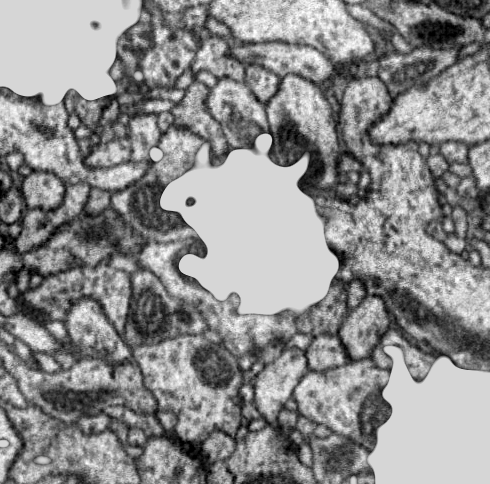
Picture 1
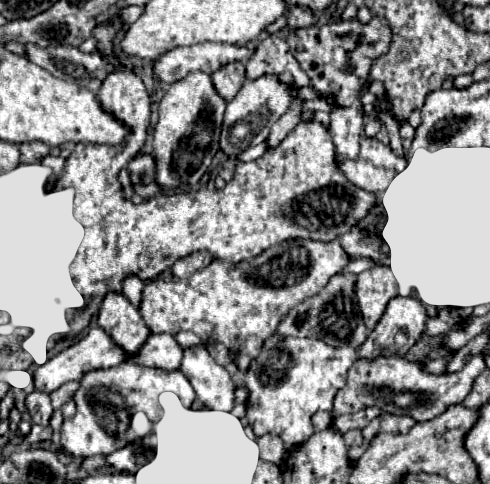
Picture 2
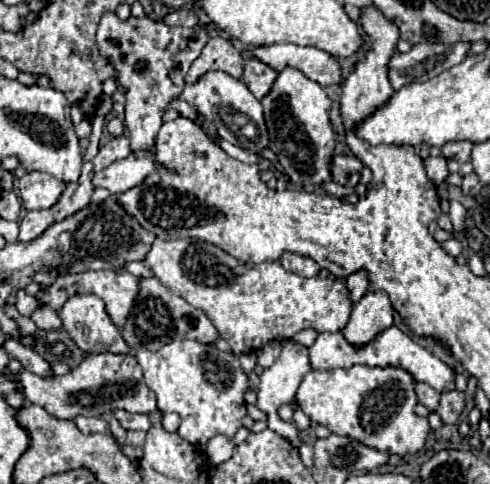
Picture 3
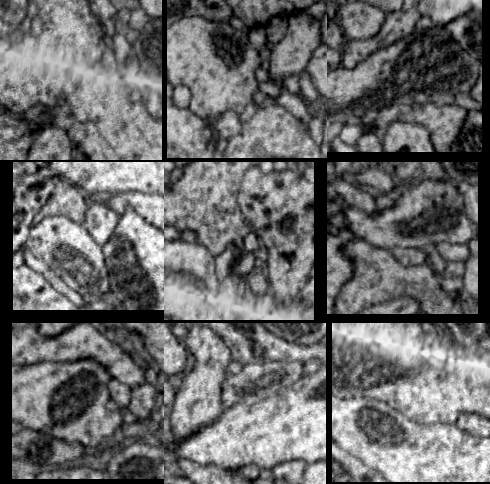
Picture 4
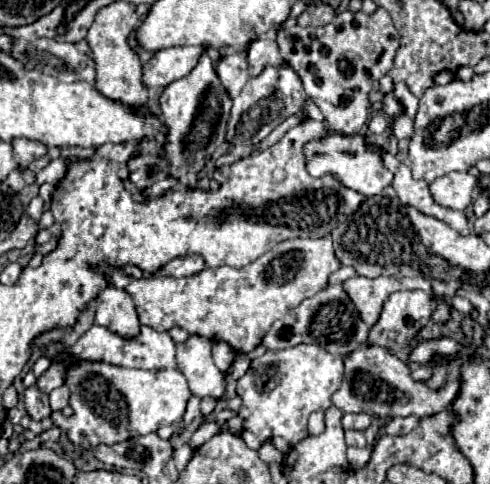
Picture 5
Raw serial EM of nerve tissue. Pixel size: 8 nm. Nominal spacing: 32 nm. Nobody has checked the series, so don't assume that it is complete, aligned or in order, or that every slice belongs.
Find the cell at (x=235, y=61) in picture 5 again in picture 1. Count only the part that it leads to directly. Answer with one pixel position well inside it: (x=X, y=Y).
(x=264, y=84)

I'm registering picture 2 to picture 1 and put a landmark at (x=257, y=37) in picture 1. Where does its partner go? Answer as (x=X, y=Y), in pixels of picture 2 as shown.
(x=232, y=37)

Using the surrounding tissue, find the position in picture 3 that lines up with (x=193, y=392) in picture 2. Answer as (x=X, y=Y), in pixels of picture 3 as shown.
(x=296, y=392)

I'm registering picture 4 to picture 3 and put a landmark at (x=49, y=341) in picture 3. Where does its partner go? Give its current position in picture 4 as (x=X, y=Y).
(x=369, y=172)

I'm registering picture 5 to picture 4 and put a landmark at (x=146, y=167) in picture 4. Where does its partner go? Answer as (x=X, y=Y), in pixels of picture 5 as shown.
(x=186, y=20)

